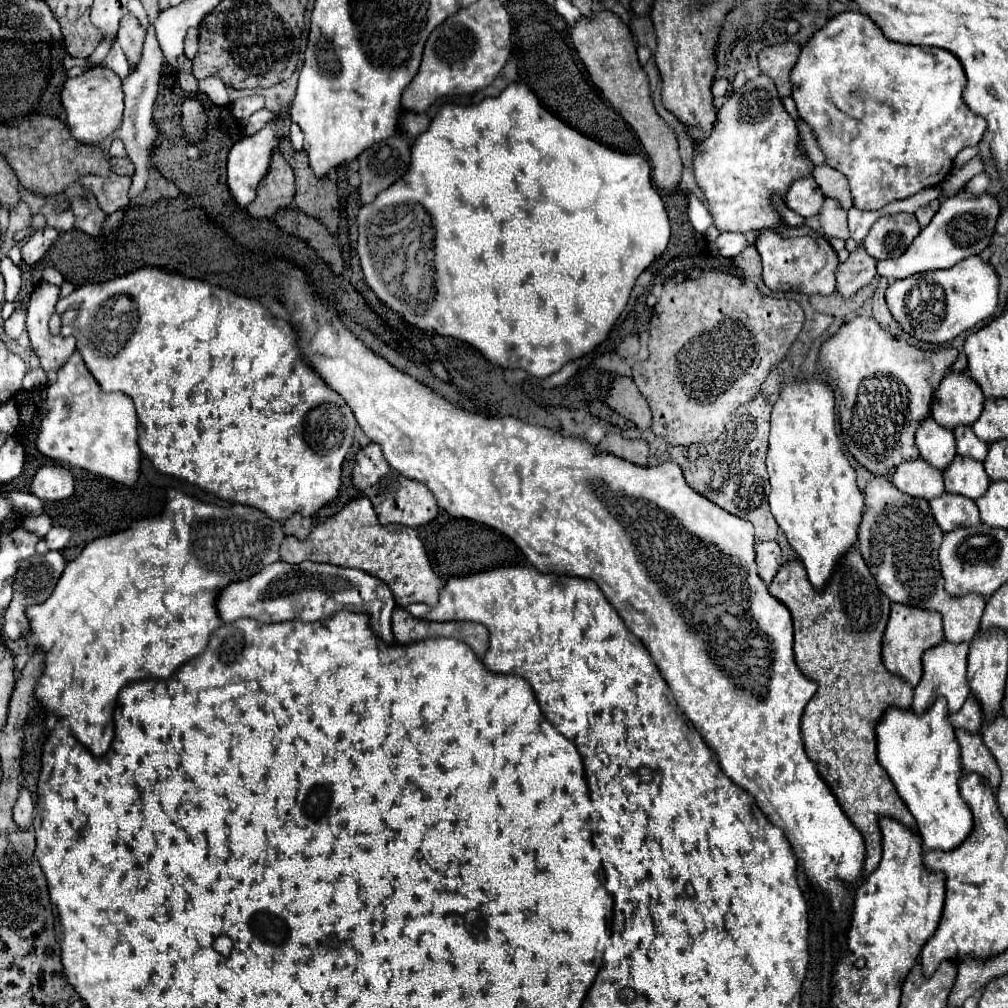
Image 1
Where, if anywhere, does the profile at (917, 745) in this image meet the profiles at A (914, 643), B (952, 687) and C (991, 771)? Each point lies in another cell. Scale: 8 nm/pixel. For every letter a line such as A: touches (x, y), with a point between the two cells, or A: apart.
A: apart
B: touches (932, 705)
C: touches (958, 751)

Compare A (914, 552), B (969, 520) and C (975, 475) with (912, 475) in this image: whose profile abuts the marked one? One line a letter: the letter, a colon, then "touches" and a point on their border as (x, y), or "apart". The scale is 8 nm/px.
A: touches (905, 492)
B: touches (936, 497)
C: touches (943, 482)

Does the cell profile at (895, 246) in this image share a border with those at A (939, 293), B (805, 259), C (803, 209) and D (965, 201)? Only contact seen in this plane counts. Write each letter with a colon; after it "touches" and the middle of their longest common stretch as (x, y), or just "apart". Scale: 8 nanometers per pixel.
A: apart
B: apart
C: apart
D: touches (904, 251)

